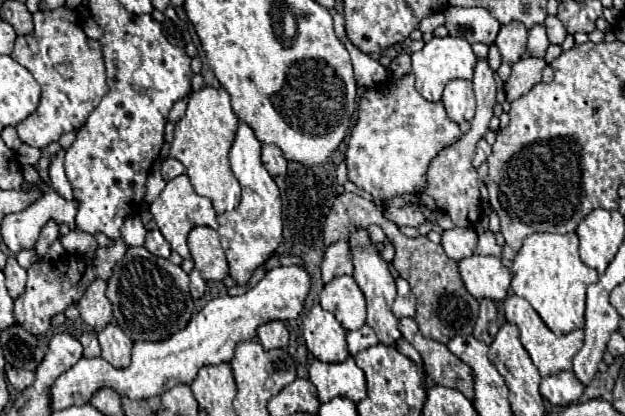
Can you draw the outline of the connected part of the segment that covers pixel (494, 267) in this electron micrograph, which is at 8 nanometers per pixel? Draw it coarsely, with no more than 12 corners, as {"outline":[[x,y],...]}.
{"outline":[[498,257],[458,263],[466,289],[480,301],[504,301],[512,271]]}

